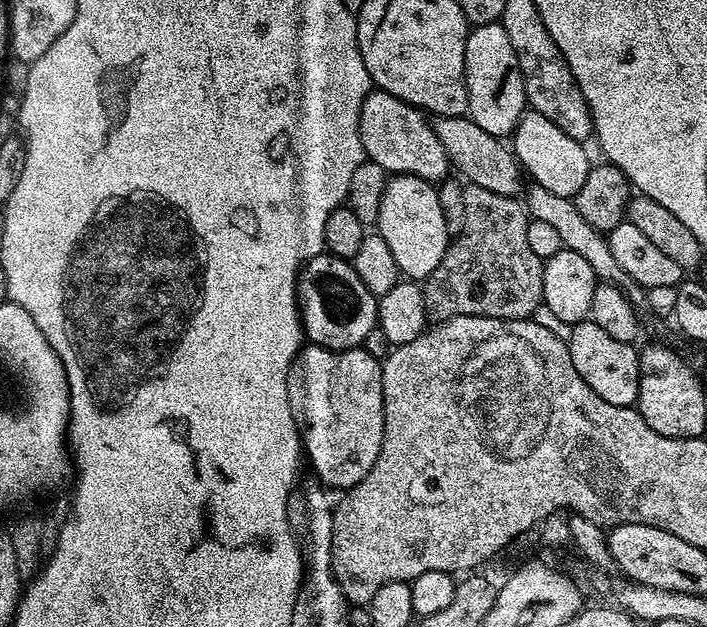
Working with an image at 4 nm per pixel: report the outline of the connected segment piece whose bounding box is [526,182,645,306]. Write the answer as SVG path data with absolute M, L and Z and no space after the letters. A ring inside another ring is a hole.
M535 182L529 183L529 185L529 188L528 185L526 188L526 196L528 192L526 208L531 219L541 220L549 224L562 237L565 248L582 254L582 258L586 258L587 264L594 269L597 281L618 285L628 293L628 299L633 304L643 305L645 289L633 282L630 274L626 274L626 270L622 270L622 266L618 266L618 262L614 262L614 254L610 254L607 235L599 232L594 226L590 226L590 222L586 222L586 218L582 218L582 214L578 214L575 199L554 194L550 190L546 190L546 186Z

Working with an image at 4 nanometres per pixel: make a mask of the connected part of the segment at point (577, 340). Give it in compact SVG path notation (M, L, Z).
M591 318L571 325L571 332L566 339L570 350L570 362L574 362L574 370L582 374L582 382L602 398L602 402L610 402L610 406L635 405L640 385L640 352L633 345L618 342L602 330Z

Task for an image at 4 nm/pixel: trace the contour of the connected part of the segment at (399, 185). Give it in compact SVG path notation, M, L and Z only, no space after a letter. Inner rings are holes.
M393 175L389 179L382 194L382 206L378 206L374 228L386 246L390 246L401 273L412 282L428 279L438 262L442 262L442 254L446 254L450 243L437 185L416 176Z

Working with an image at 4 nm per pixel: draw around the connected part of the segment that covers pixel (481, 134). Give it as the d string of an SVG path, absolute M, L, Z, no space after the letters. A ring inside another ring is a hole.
M467 115L438 116L431 121L431 126L448 155L451 167L455 171L457 168L468 184L482 186L482 190L494 190L494 194L503 196L516 198L521 195L522 169L511 147L501 137L486 134L486 130L482 130L482 126L478 126Z

